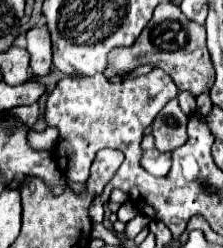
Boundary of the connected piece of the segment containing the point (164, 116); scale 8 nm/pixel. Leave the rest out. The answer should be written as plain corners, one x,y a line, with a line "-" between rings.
170,100
152,122
152,134
156,138
156,150
170,152
188,140
186,132
188,116
180,110
176,100

